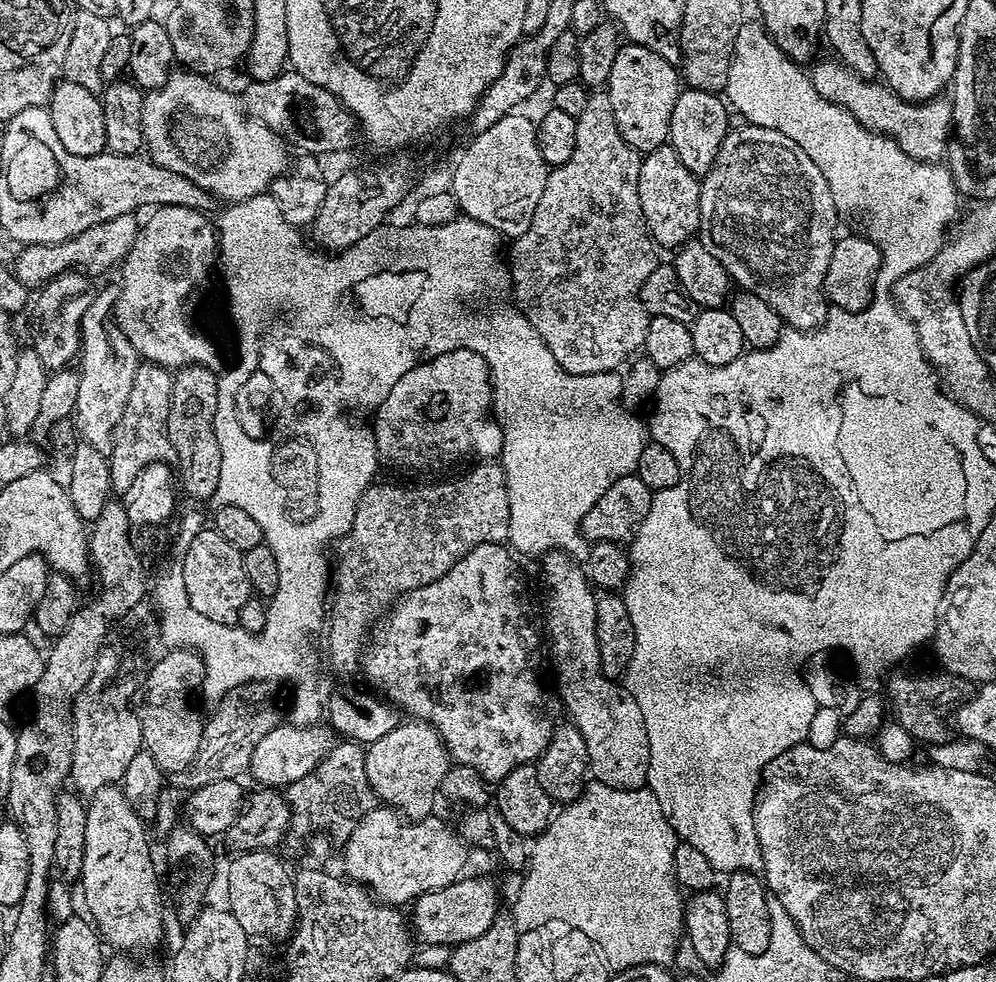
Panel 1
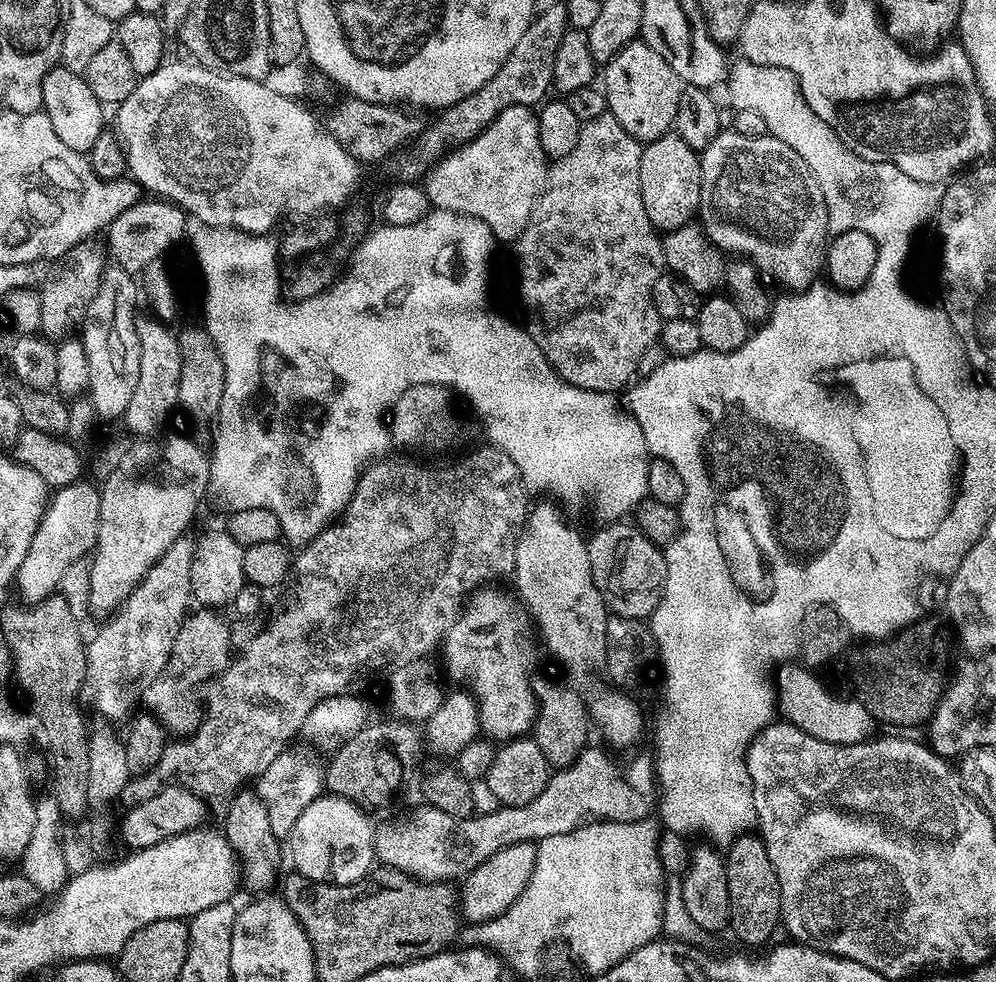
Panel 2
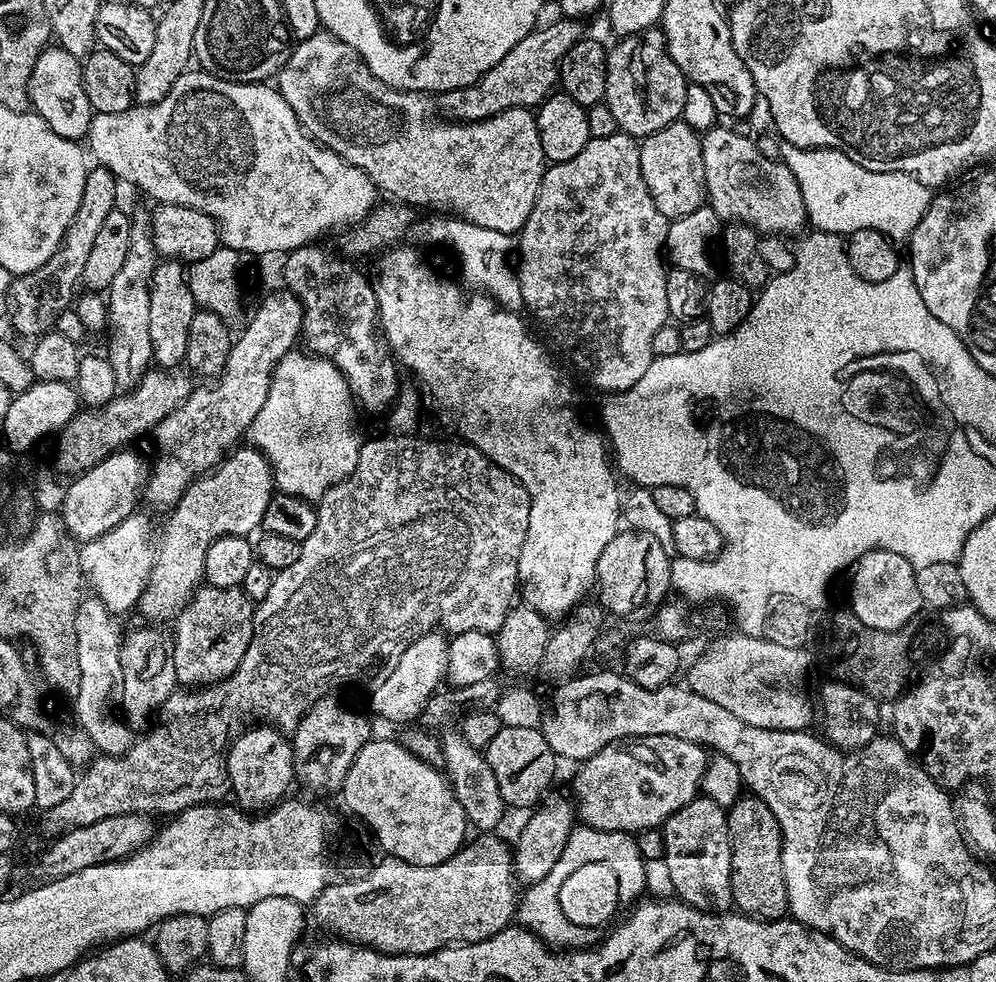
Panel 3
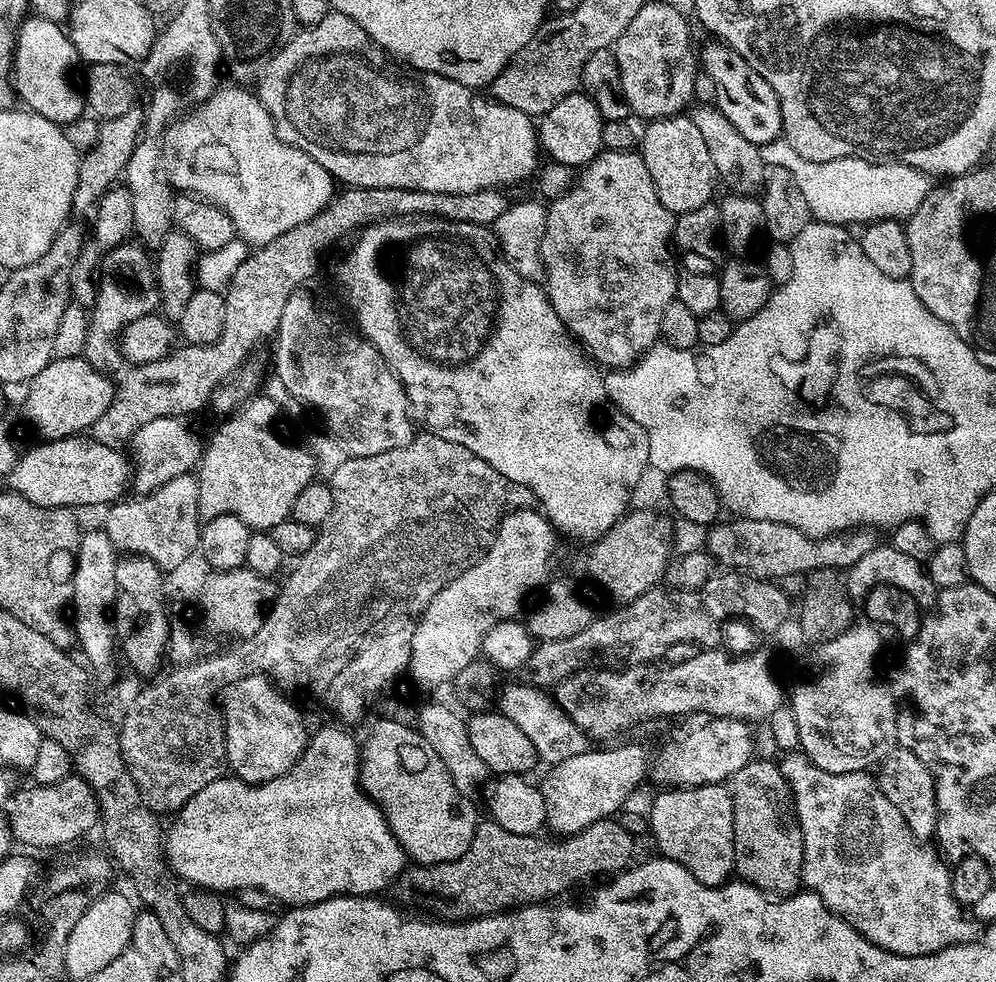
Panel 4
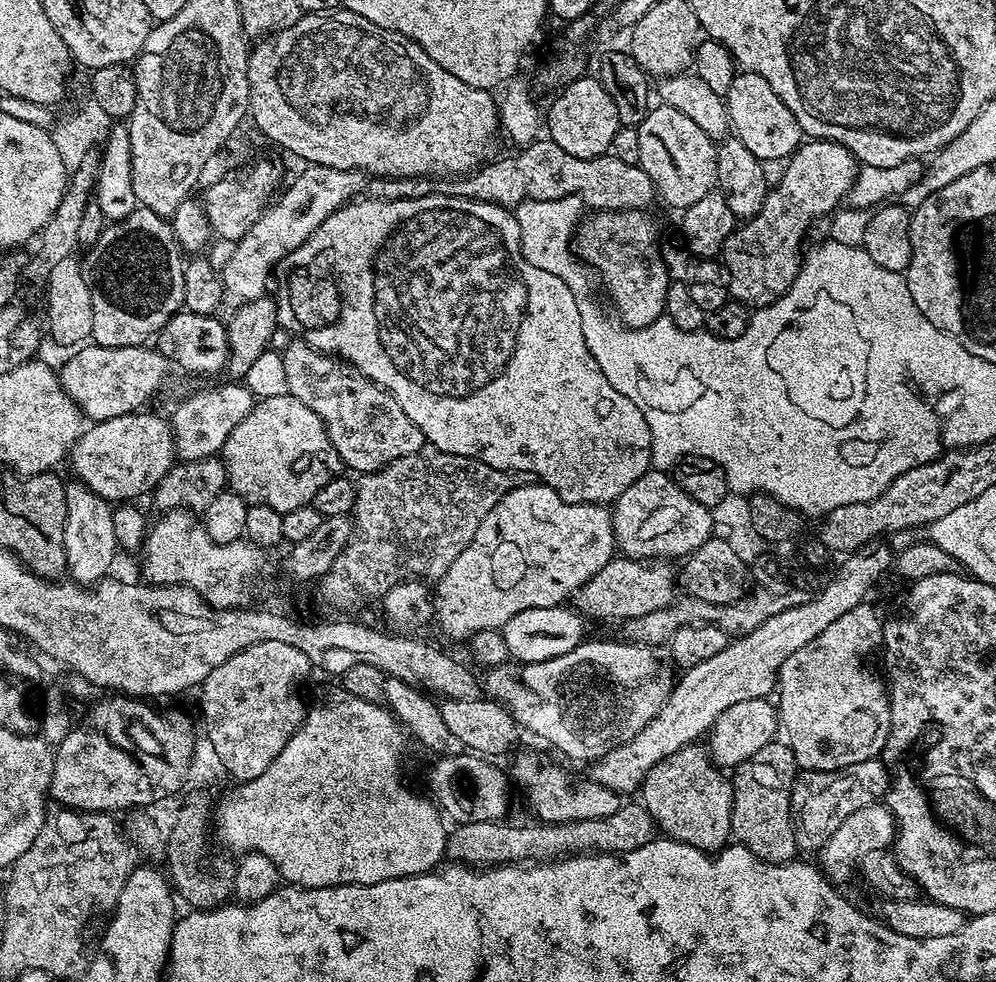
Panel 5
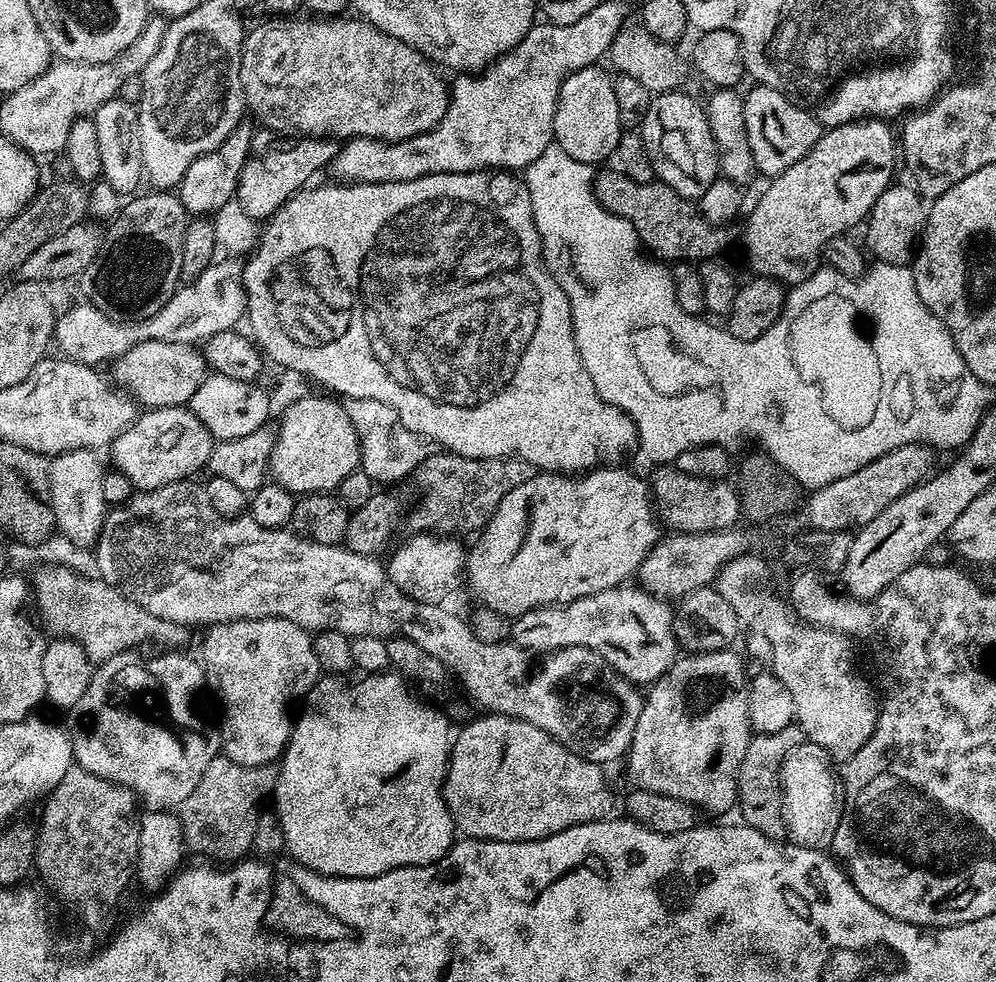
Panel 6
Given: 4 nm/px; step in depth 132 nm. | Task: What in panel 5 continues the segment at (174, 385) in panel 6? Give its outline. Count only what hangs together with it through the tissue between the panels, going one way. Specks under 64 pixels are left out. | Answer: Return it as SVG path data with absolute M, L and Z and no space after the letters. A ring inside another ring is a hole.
M89 343L77 347L71 354L73 356L64 365L59 365L60 385L81 413L92 422L130 416L132 412L141 411L144 403L164 384L166 361L152 346L103 348Z

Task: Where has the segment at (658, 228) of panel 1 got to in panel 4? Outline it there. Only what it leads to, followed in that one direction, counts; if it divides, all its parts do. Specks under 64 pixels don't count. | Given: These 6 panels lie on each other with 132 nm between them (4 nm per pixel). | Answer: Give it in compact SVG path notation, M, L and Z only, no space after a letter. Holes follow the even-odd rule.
M677 114L651 121L644 129L644 139L641 140L638 151L644 157L646 170L650 170L650 178L666 210L674 214L698 210L698 206L713 199L712 191L718 185L716 167L691 115Z

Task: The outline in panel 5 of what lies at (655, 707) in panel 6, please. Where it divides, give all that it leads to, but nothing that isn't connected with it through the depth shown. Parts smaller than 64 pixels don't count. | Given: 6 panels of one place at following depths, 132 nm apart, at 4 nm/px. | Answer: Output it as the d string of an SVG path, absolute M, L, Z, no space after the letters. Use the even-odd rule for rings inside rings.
M699 743L687 744L670 754L670 758L662 758L662 762L646 774L638 796L667 839L715 853L725 847L732 836L732 781L712 759L709 749L700 747Z

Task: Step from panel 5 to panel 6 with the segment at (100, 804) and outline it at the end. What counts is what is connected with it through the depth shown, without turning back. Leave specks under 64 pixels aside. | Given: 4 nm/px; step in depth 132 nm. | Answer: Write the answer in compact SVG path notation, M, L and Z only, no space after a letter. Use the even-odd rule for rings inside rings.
M129 650L122 654L114 654L114 658L103 661L93 671L90 684L86 692L79 698L76 705L70 709L72 715L72 755L75 763L84 768L90 774L106 778L115 784L121 784L124 788L131 788L141 801L148 803L152 810L172 810L183 800L190 798L194 786L202 778L206 766L221 751L220 733L196 732L196 720L188 716L188 700L172 700L172 696L164 696L168 700L168 732L164 728L156 728L152 720L144 720L148 716L148 688L156 692L156 688L168 688L164 680L172 680L172 676L164 676L164 672L196 672L196 667L201 661L196 658L183 656L180 650L164 650L161 656L143 656L143 651ZM156 736L160 736L160 764L156 764Z

